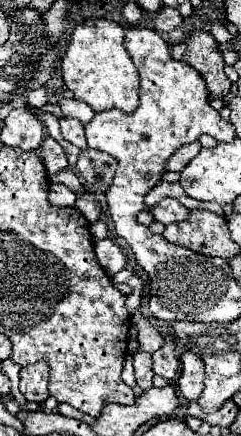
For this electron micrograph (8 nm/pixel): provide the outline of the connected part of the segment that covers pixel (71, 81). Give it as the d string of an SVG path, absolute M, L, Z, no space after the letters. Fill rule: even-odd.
M95 18L79 24L61 58L61 70L63 80L75 98L87 102L95 112L117 108L131 114L139 106L137 68L125 50L125 30L113 20Z

